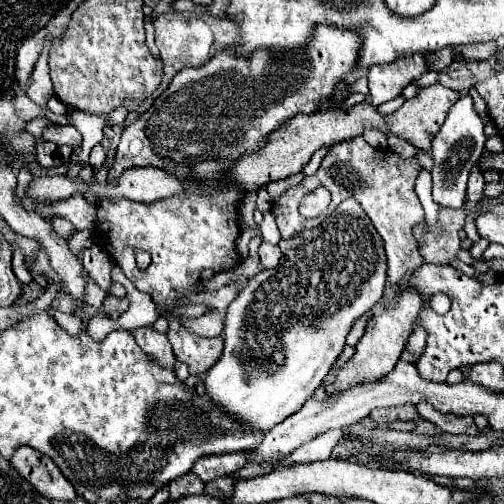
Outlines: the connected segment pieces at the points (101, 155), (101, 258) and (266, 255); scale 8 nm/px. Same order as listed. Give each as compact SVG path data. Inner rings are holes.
M98 144L94 146L90 152L89 165L95 169L100 168L106 162L106 152L103 147Z
M89 246L83 250L83 266L89 272L89 276L105 290L109 292L111 286L111 268L113 268L113 260L109 258L109 254L105 254L99 246Z
M263 242L259 246L259 258L261 258L261 268L273 268L281 260L281 250L279 250L279 246Z

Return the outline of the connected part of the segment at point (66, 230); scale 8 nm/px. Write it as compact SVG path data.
M55 216L55 218L53 218L53 230L55 230L57 234L61 234L63 238L69 238L69 236L73 234L73 224L71 224L69 220L65 220L65 218Z

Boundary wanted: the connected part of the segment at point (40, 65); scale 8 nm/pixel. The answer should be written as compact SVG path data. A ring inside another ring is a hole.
M46 36L43 54L38 59L35 65L35 70L32 73L32 80L26 95L42 108L47 107L47 100L54 95L53 84L49 75L49 50L51 48L51 36Z

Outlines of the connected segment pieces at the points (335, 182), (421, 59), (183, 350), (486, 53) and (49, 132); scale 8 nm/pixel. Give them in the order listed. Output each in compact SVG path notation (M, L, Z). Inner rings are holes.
M361 136L353 138L353 140L345 140L339 144L333 144L327 152L327 156L323 158L319 170L305 178L301 184L285 190L279 200L273 202L271 212L277 218L277 226L281 230L283 238L291 238L293 234L299 234L305 228L315 228L319 226L319 222L329 216L343 200L347 198L355 198L365 214L371 218L371 222L375 224L377 232L381 234L383 242L385 242L385 254L387 254L387 282L389 284L397 284L403 278L407 278L417 266L423 264L423 258L417 250L417 240L413 238L411 228L415 224L423 222L423 206L413 190L415 186L415 176L419 172L419 162L417 158L405 160L401 156L393 156L391 152L381 152L371 148ZM325 186L329 188L333 200L329 204L327 214L315 218L315 220L307 220L301 214L297 214L297 206L303 200L303 196L307 196L311 190Z
M417 52L385 66L369 66L371 104L381 106L387 100L401 96L403 88L419 80L427 72L427 52Z
M169 320L169 330L165 334L173 346L173 354L179 362L189 366L191 374L203 376L223 352L223 338L203 338L189 332L181 320Z
M475 42L475 44L461 44L453 46L465 60L485 60L495 54L495 42Z
M49 124L43 130L43 138L55 144L67 144L67 146L81 146L81 134L73 128L73 126L57 126L57 124Z

